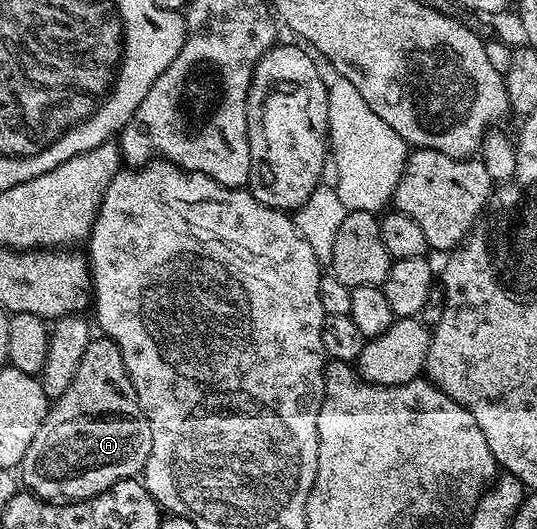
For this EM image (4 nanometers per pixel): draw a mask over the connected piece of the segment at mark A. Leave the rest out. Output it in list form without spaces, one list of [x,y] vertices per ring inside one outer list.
[[[101,335],[90,340],[89,346],[83,351],[83,359],[79,359],[79,368],[75,370],[75,379],[71,379],[71,387],[67,387],[67,391],[63,391],[63,395],[59,395],[49,406],[49,413],[43,419],[43,423],[39,427],[39,431],[35,435],[35,439],[31,439],[31,447],[27,447],[27,455],[21,460],[19,466],[19,481],[28,492],[40,497],[43,501],[56,501],[64,503],[67,501],[82,501],[88,497],[99,495],[103,491],[107,491],[115,483],[120,481],[128,481],[136,478],[142,472],[147,463],[147,459],[151,455],[151,427],[149,420],[145,418],[145,412],[141,410],[141,405],[137,402],[135,395],[135,387],[129,378],[127,367],[123,363],[123,355],[119,351],[119,347],[108,337]]]

